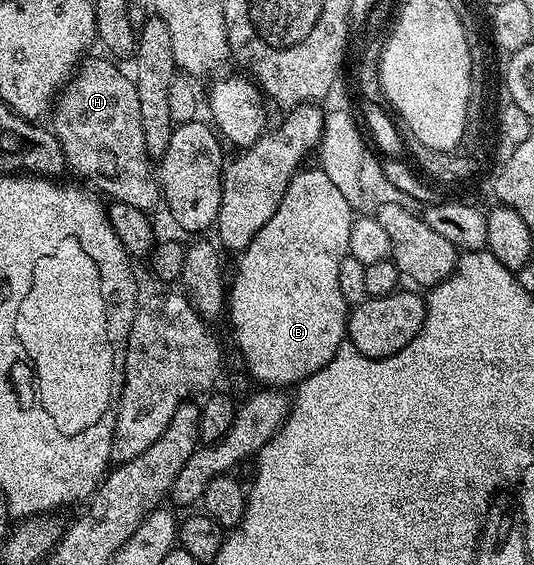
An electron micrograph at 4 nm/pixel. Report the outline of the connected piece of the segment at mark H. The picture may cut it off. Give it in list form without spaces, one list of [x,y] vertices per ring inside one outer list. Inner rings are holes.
[[[84,59],[73,73],[73,79],[62,89],[61,95],[53,105],[55,137],[63,147],[63,157],[67,160],[70,171],[84,176],[92,189],[98,190],[104,197],[112,196],[112,201],[128,204],[145,213],[161,200],[161,185],[153,167],[152,157],[147,155],[145,130],[141,130],[141,102],[137,102],[137,90],[134,79],[127,76],[110,59]]]

